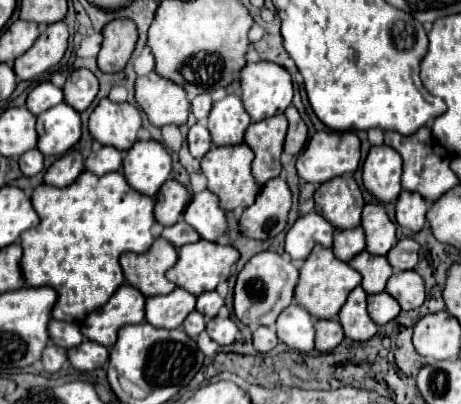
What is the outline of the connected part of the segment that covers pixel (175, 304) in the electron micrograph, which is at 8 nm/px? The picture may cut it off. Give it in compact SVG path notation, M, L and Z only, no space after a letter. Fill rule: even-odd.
M177 287L169 295L149 297L145 303L145 319L163 329L175 329L195 309L195 295Z

